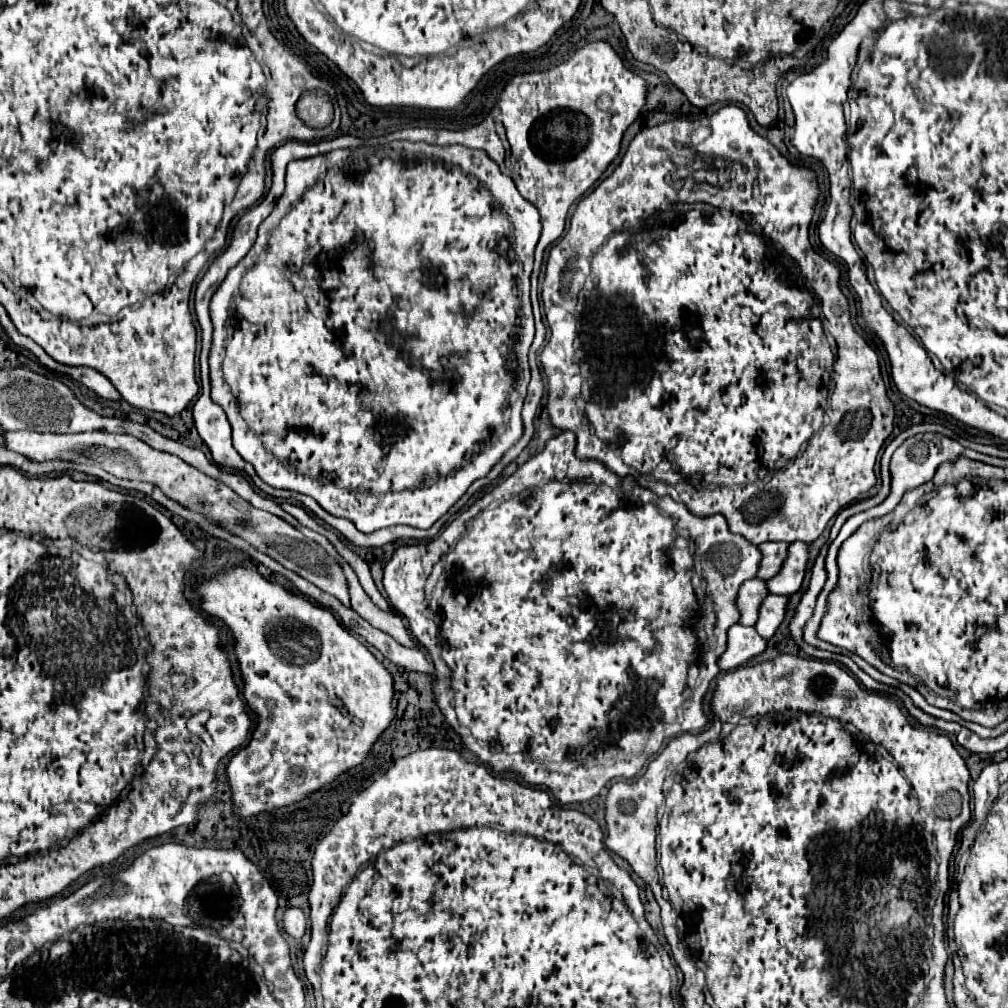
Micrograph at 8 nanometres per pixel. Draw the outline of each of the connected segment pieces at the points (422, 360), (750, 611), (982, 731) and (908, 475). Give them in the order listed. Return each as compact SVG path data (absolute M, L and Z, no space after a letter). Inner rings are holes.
M392 141L390 145L386 145L386 149L384 147L374 149L374 151L362 149L362 163L358 161L350 163L348 159L352 159L352 149L336 149L318 157L298 159L288 165L284 195L278 199L274 211L258 227L258 239L254 247L250 249L250 253L236 265L234 271L228 273L224 287L220 287L220 291L216 291L216 295L212 297L214 335L212 335L212 351L208 357L212 401L218 403L228 415L228 421L232 425L234 447L240 453L240 457L248 461L256 469L256 475L270 487L304 493L312 497L330 515L350 519L356 525L356 529L362 533L372 533L376 529L384 529L392 525L410 525L418 529L430 529L432 523L436 523L466 493L472 481L484 477L484 475L464 473L464 467L474 463L472 455L482 453L486 457L486 451L494 451L496 457L498 453L502 457L510 447L518 443L524 431L520 409L526 395L526 387L530 383L528 351L535 335L534 316L528 289L530 289L530 276L533 270L534 247L540 237L540 215L536 207L532 207L532 203L520 197L512 179L504 175L496 167L496 163L488 159L484 151L478 151L478 149L474 153L472 149L464 145L440 147L440 145L430 145L430 143ZM510 249L516 251L516 263L523 263L520 281L518 281L518 275L512 271ZM226 327L228 327L228 343L224 343ZM518 333L520 333L520 343L516 349L520 349L520 355L518 355L518 365L514 367L516 369L516 379L514 379L510 361L514 355ZM498 441L504 441L504 449L496 447Z
M750 579L744 581L738 591L738 607L740 607L740 623L742 625L754 625L756 615L760 609L760 603L764 601L764 595L768 595L768 585L762 579Z
M958 717L958 723L960 723L960 725L964 725L964 727L968 727L970 731L974 731L974 733L976 733L976 735L980 735L980 737L996 737L996 735L1000 735L998 731L994 731L994 727L992 727L992 729L988 729L988 727L982 727L982 725L978 725L978 723L964 721L962 717Z
M920 433L920 435L914 435L910 439L906 439L892 455L892 463L890 463L890 473L892 473L892 489L890 489L890 495L884 503L880 503L878 507L872 507L864 513L858 513L856 519L878 519L878 517L884 517L888 515L904 497L904 493L908 489L914 489L914 487L920 487L924 483L928 483L934 475L936 475L936 467L940 467L942 463L946 461L956 461L958 455L964 455L968 459L974 459L974 461L984 461L988 465L998 465L1000 467L1000 457L990 457L990 455L982 455L978 451L972 451L972 449L964 449L958 441L954 439L948 439L944 435L938 435L938 433Z

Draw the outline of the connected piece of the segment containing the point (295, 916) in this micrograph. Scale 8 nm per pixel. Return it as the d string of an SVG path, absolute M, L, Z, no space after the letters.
M298 907L286 909L286 913L284 913L284 933L288 933L294 939L302 939L306 925L308 925L308 921L306 921L306 915L304 915L302 909L298 909Z

